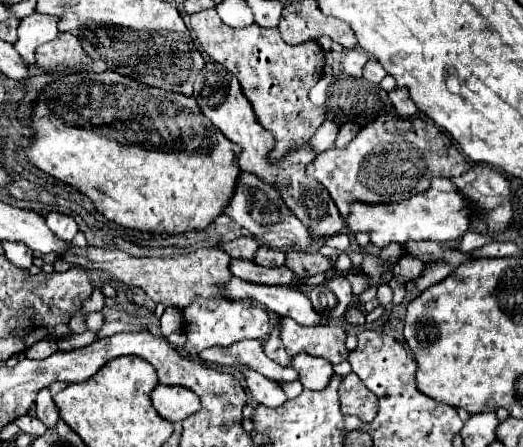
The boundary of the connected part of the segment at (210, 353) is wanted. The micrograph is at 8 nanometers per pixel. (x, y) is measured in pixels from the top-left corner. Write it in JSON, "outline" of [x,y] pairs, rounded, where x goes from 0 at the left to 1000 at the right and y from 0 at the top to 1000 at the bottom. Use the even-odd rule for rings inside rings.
{"outline":[[[468,758],[468,763],[457,763],[457,767],[438,772],[438,776],[392,781],[380,794],[380,803],[392,812],[403,812],[403,817],[419,817],[419,821],[442,821],[442,826],[472,821],[472,826],[484,826],[484,830],[491,830],[491,834],[499,834],[511,848],[530,852],[530,857],[568,852],[564,826],[541,821],[541,817],[530,817],[526,808],[518,808],[503,790],[499,767],[484,763],[484,758]]]}

